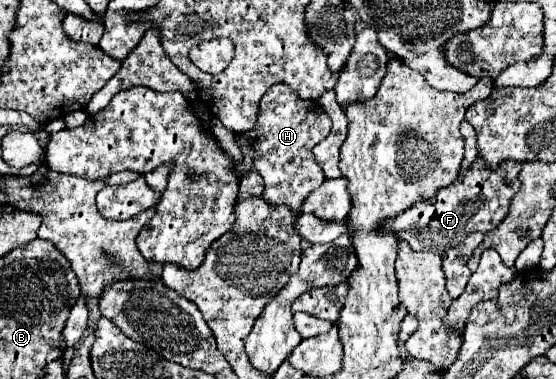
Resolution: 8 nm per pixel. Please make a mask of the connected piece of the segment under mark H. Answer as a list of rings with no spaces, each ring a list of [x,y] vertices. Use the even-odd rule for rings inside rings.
[[[274,85],[260,99],[260,111],[256,125],[236,135],[236,143],[242,151],[242,161],[234,161],[232,171],[236,177],[258,173],[264,179],[262,199],[270,205],[286,205],[292,213],[298,213],[308,193],[324,183],[324,171],[314,159],[312,149],[330,133],[330,119],[316,101],[304,101],[292,93],[286,85]]]

